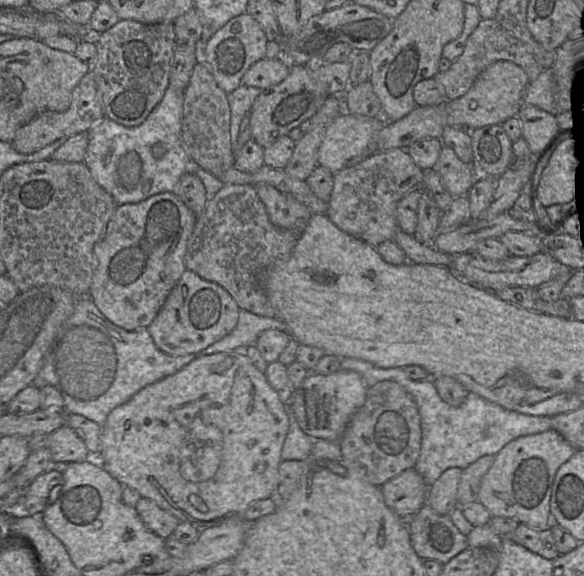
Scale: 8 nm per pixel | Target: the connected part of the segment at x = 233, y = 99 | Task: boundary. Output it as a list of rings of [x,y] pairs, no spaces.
[[[240,85],[238,88],[236,88],[234,91],[229,93],[227,95],[228,97],[228,102],[230,105],[230,110],[231,110],[231,125],[230,125],[230,135],[231,135],[231,146],[232,150],[235,156],[235,161],[236,161],[236,156],[237,153],[240,151],[241,148],[238,148],[238,135],[240,132],[240,125],[241,122],[244,118],[244,116],[250,111],[255,99],[263,92],[263,89],[257,88],[257,87],[252,87],[252,86],[245,86],[245,85]]]

